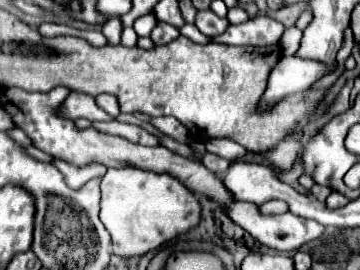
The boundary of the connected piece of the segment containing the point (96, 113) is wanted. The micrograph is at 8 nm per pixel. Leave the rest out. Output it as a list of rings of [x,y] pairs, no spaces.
[[[71,92],[69,94],[69,98],[63,104],[63,116],[71,118],[71,120],[87,118],[91,122],[95,122],[95,120],[109,122],[111,120],[111,116],[95,104],[95,98],[93,96],[85,96],[81,92]]]

